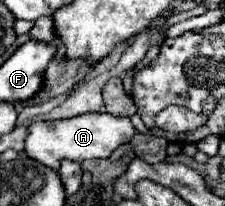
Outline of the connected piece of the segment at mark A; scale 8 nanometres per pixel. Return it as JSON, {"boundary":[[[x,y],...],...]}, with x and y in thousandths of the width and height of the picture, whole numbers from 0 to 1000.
{"boundary":[[[378,549],[316,578],[262,587],[156,587],[129,607],[129,646],[111,665],[111,743],[120,762],[191,791],[218,820],[262,820],[280,772],[307,782],[378,782],[378,772],[467,772],[529,704],[564,694],[600,655],[600,626],[573,578],[502,568],[484,549]]]}

